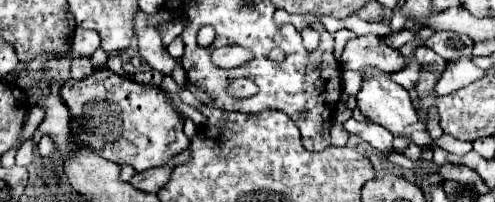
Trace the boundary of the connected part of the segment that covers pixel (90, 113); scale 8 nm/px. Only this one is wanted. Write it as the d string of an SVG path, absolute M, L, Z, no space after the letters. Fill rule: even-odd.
M106 68L82 80L66 80L60 94L74 118L74 138L90 144L106 160L122 166L130 164L136 172L164 166L174 154L190 146L182 132L184 116L172 106L170 96L160 86L138 84Z

